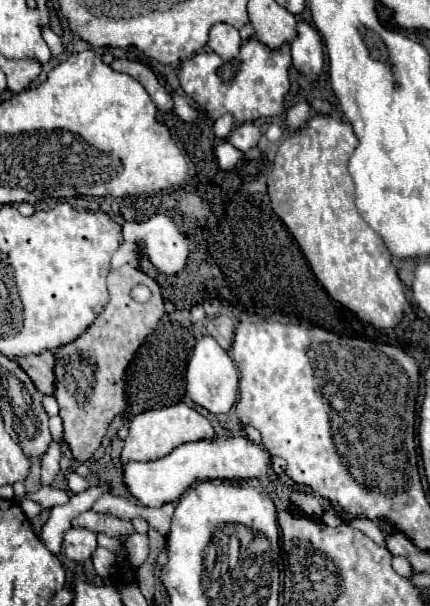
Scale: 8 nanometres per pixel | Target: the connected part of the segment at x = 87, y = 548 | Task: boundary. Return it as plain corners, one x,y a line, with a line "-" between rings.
70,528
64,534
64,554
72,562
90,560
96,550
96,534
82,528

